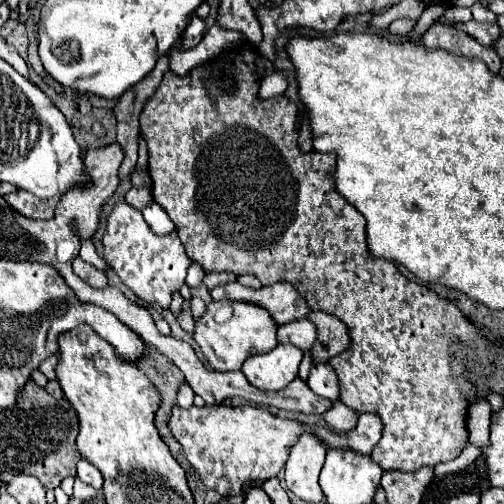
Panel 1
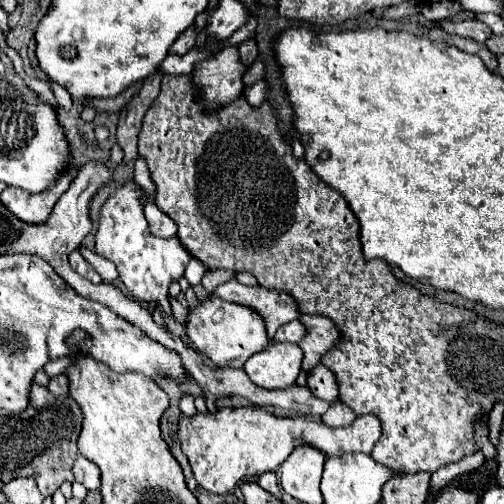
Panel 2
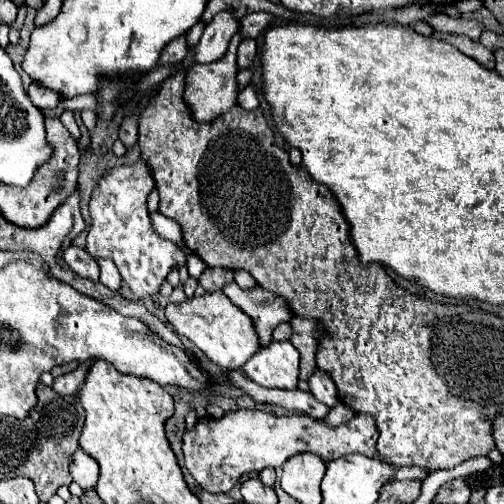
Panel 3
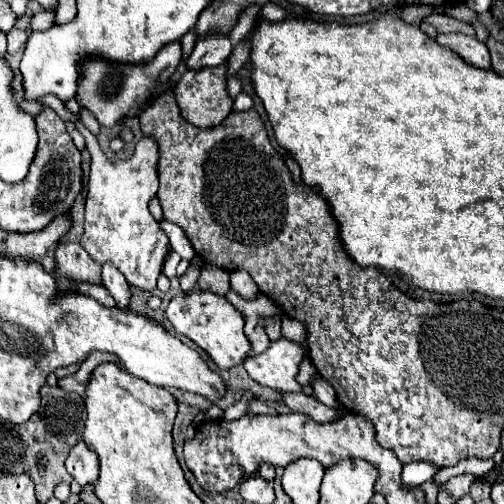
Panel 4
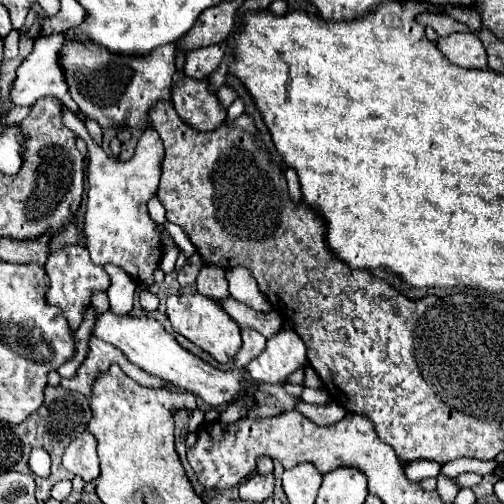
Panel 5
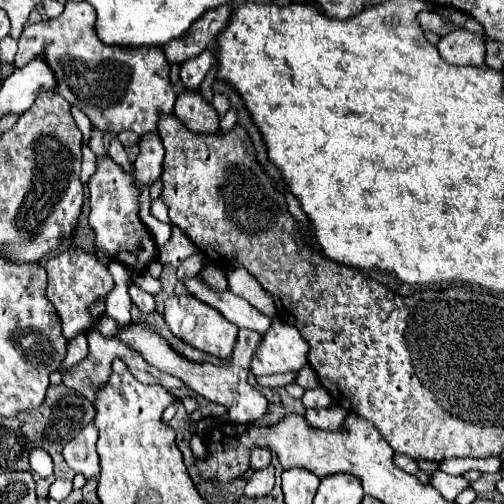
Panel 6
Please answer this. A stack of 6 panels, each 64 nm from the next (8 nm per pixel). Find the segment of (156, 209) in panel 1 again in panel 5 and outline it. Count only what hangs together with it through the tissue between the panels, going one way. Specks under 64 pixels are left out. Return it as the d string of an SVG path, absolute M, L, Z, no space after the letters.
M166 222L164 224L166 226L166 230L170 232L170 236L174 238L174 244L186 254L186 256L192 256L192 252L196 252L196 248L192 246L192 242L188 240L188 236L184 234L184 230L180 230L176 224L172 224L172 222Z

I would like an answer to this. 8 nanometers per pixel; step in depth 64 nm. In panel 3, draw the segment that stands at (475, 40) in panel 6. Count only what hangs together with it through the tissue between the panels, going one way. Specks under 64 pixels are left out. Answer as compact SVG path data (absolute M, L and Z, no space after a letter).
M434 32L434 36L440 38L440 40L444 40L444 42L448 42L448 44L452 44L452 46L456 46L462 54L474 58L474 60L476 60L478 64L482 64L484 68L488 68L488 70L494 68L494 56L492 56L492 50L484 48L480 42L474 42L474 40L470 40L468 36L442 34L442 32Z

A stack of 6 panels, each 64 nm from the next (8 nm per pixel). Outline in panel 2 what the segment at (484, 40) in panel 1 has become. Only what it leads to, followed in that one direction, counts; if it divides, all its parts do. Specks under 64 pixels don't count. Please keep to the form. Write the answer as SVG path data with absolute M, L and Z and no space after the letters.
M442 20L438 26L448 34L466 36L476 42L484 42L492 34L492 30L480 20Z

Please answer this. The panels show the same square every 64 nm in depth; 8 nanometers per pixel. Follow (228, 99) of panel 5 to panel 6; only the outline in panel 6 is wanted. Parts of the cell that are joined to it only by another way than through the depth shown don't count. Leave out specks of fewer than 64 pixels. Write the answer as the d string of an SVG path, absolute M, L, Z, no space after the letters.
M215 94L213 96L212 105L217 111L219 118L222 119L230 108L230 103L227 96L224 94Z

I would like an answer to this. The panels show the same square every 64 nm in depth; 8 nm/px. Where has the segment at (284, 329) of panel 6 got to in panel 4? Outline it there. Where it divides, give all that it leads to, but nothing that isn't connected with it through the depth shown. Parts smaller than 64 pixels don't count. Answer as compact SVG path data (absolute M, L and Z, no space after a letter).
M288 338L270 342L270 348L258 356L244 360L244 368L258 384L280 392L300 392L296 381L298 366L306 354L306 348Z

